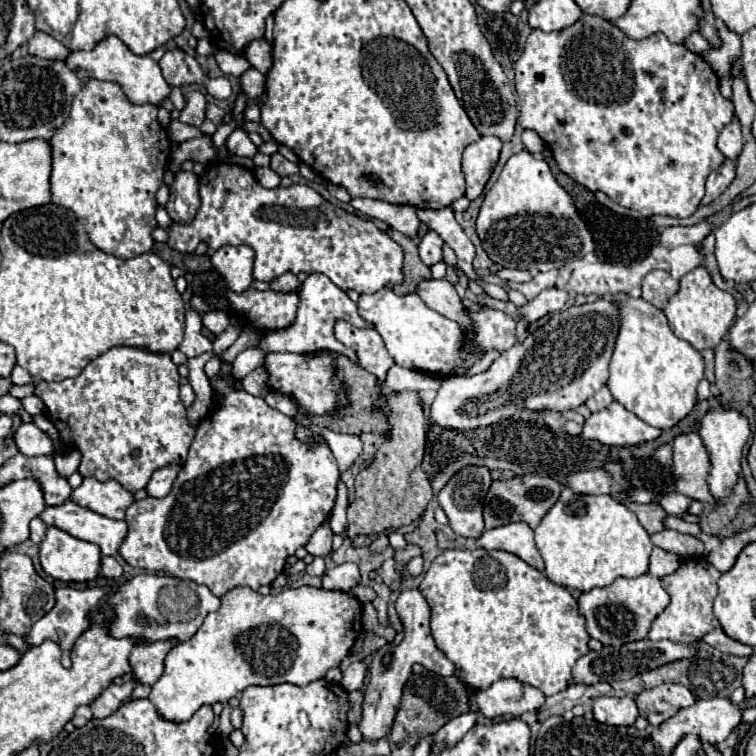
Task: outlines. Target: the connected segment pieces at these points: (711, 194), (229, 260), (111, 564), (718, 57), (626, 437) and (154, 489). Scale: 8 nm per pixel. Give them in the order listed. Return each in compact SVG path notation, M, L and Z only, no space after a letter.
M726 159L720 169L716 169L714 173L710 173L710 177L708 177L708 181L706 181L706 193L704 193L700 205L708 205L708 203L712 203L718 195L722 195L724 189L730 185L732 179L734 179L734 163L732 163L730 159Z
M226 245L214 251L212 255L214 269L224 277L224 281L236 293L242 293L252 283L252 265L254 265L254 249L248 245Z
M102 557L102 571L108 579L120 579L122 577L122 565L114 557Z
M720 19L716 21L716 25L722 37L722 45L718 49L710 49L702 57L710 63L710 67L716 71L718 77L726 77L730 71L730 65L740 59L740 35L730 31Z
M612 403L610 407L592 413L584 423L584 437L596 439L610 447L626 447L638 445L646 441L654 441L662 431L644 423L634 413L626 411L620 403Z
M170 465L170 467L166 467L166 469L156 471L156 473L152 475L152 479L148 481L148 485L146 485L148 495L150 495L150 497L166 497L166 495L170 493L170 489L172 489L172 483L174 483L178 471L180 471L178 465Z

